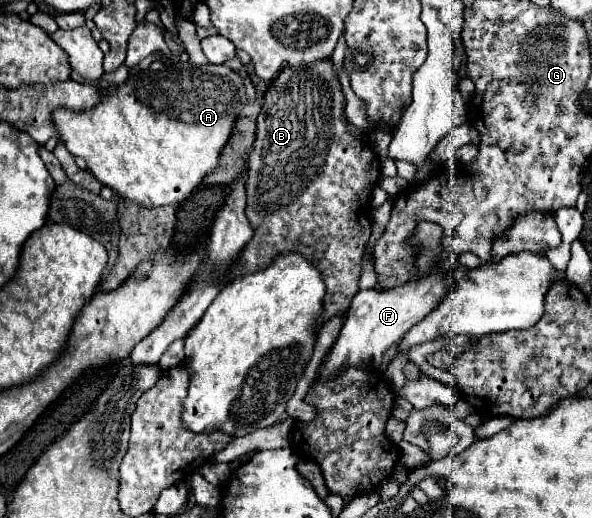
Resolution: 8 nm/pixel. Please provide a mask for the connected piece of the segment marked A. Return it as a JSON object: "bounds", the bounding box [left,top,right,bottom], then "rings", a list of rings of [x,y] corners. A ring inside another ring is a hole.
{"bounds":[54,61,248,207],"rings":[[[154,61],[148,69],[130,73],[126,83],[118,85],[118,91],[112,97],[102,97],[94,109],[54,111],[54,123],[66,149],[72,155],[82,157],[90,173],[100,179],[102,185],[142,207],[162,207],[184,203],[198,191],[204,177],[214,173],[220,165],[220,153],[230,141],[240,109],[246,103],[248,97],[242,77],[226,65],[194,65],[192,61],[166,65]]]}

